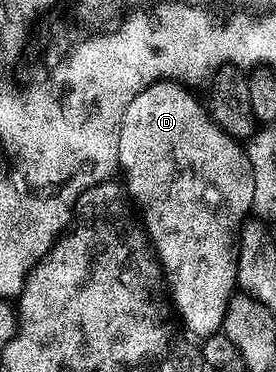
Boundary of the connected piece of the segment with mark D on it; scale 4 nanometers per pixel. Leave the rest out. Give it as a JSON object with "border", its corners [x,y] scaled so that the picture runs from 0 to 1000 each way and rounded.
{"border":[[[580,215],[569,226],[540,226],[478,274],[464,274],[464,296],[449,296],[449,317],[435,328],[435,414],[428,417],[428,449],[438,470],[457,470],[449,503],[471,519],[471,535],[507,599],[529,616],[529,632],[554,664],[558,685],[572,691],[572,707],[587,712],[587,737],[598,772],[609,777],[623,828],[652,852],[652,871],[692,906],[743,909],[804,890],[812,844],[837,796],[851,793],[862,758],[862,694],[855,685],[855,637],[884,599],[909,578],[917,473],[913,446],[891,422],[888,395],[851,368],[830,366],[772,317],[761,315],[750,282],[732,280],[699,258],[685,234],[641,220]]]}

